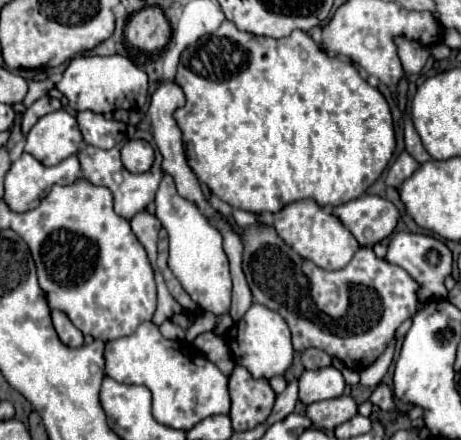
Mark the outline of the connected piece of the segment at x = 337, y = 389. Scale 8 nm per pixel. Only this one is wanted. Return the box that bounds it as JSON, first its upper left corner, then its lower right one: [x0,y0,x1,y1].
[299,367,345,405]

